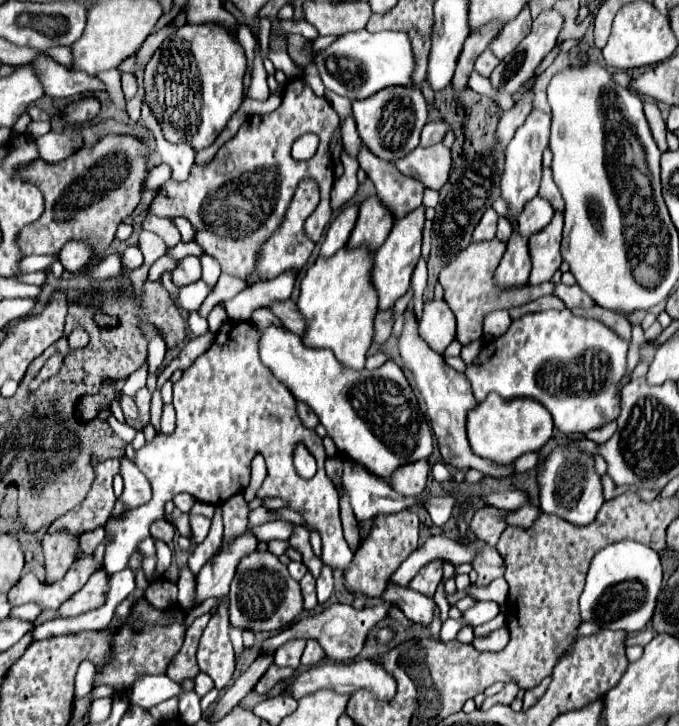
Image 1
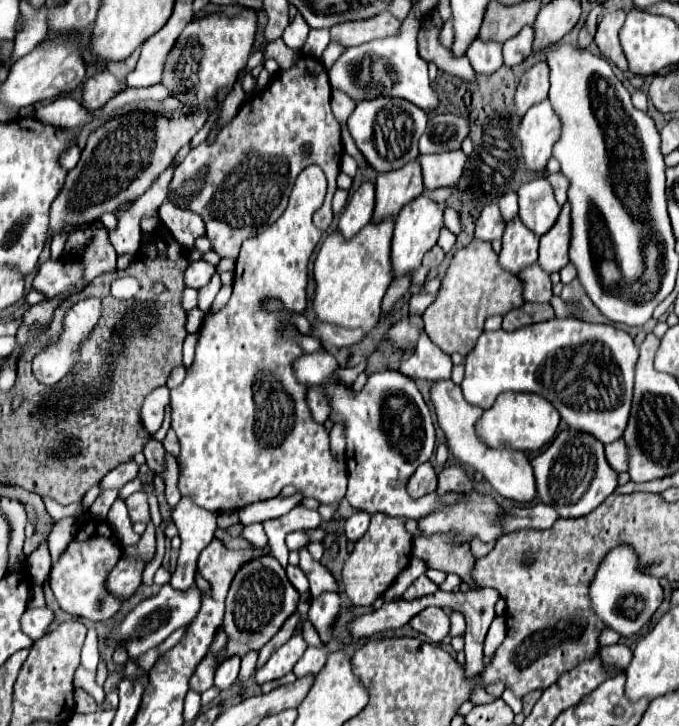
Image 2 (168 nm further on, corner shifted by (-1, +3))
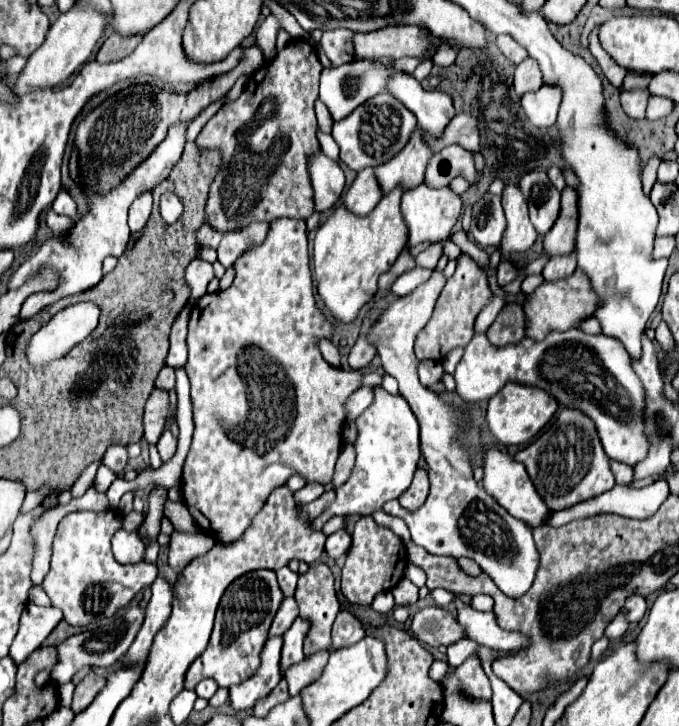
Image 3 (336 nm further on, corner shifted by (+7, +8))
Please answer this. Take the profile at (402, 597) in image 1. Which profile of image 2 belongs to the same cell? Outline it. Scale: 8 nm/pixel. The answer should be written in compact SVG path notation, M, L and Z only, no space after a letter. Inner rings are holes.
M426 607L424 611L420 611L418 615L414 615L410 619L410 625L416 631L424 633L426 637L430 637L430 641L440 643L448 635L450 619L440 607Z

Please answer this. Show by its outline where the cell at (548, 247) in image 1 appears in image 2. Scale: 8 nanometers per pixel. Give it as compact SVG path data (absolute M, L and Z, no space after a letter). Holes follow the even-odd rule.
M566 203L554 227L540 237L538 265L546 273L560 271L568 263L568 245L570 245L570 205Z

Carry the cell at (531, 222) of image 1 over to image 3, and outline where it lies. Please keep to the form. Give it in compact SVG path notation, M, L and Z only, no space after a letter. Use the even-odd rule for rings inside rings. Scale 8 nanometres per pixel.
M532 170L522 176L520 190L530 208L530 220L538 234L546 234L560 212L560 192L552 186L544 170Z

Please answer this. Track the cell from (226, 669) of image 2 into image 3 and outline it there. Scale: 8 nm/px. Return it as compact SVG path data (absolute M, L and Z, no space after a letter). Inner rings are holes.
M202 680L202 682L196 686L196 694L198 694L200 698L206 698L206 700L210 700L216 690L218 690L218 688L216 688L214 680Z

